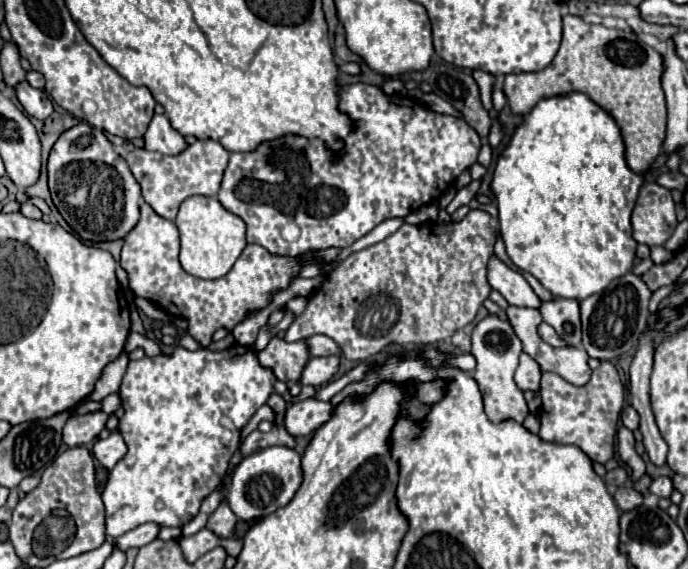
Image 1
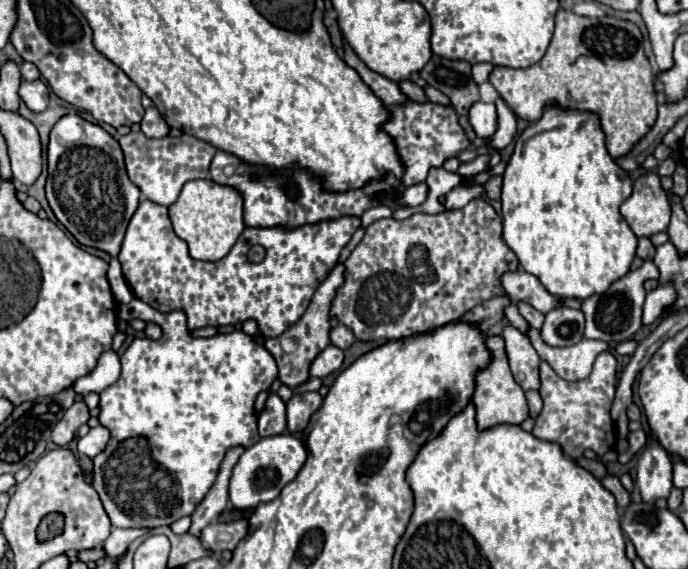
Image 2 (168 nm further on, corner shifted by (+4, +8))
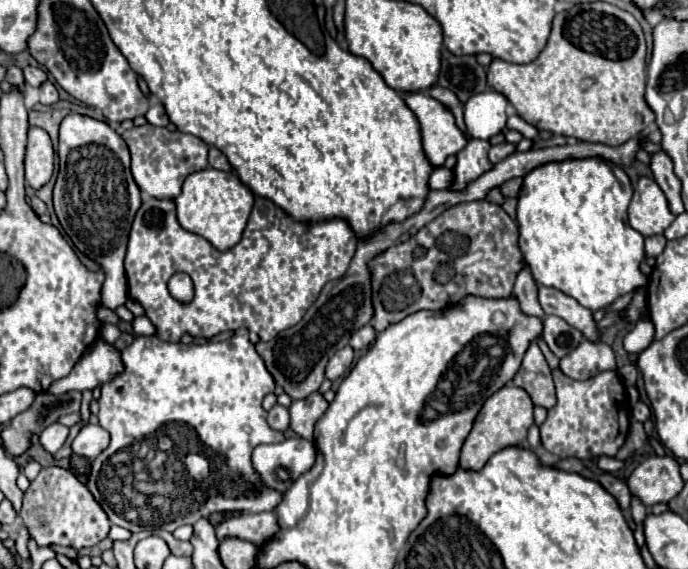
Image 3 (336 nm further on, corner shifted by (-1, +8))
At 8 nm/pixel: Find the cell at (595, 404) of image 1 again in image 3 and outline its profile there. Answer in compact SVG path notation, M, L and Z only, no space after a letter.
M554 370L554 384L558 404L548 410L546 422L540 426L542 446L560 458L598 458L602 454L614 456L628 436L630 416L626 388L616 372L600 372L590 380L578 382Z

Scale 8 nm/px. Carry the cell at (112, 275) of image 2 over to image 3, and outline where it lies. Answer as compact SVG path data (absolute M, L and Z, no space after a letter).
M68 114L60 124L60 172L54 186L56 216L72 244L104 272L100 302L114 310L128 300L124 254L128 232L140 208L140 190L130 172L126 142L106 124L82 114Z

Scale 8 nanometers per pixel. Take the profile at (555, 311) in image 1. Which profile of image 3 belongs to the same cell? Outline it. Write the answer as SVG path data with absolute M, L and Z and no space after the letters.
M546 316L544 318L542 338L544 338L544 342L548 344L548 348L552 350L552 354L556 358L564 358L574 348L578 348L578 344L582 342L584 336L580 334L580 330L572 328L562 318L558 318L558 316Z

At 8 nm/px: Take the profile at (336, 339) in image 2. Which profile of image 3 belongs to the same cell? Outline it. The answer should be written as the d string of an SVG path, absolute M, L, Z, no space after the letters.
M366 324L364 328L360 328L360 330L352 336L350 346L352 346L354 350L362 350L362 348L368 348L374 340L376 340L376 330L374 330L372 324Z

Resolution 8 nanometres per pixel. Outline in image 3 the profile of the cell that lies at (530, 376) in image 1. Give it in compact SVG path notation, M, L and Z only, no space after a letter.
M536 342L530 344L512 384L518 388L524 388L528 392L528 396L532 398L534 406L542 406L542 408L550 410L556 404L552 370Z

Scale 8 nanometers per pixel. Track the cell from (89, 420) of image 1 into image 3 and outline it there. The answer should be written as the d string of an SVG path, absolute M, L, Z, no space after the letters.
M50 424L50 428L44 428L44 430L38 434L38 442L42 444L42 448L44 448L46 452L54 454L56 450L62 448L66 436L68 436L68 426Z

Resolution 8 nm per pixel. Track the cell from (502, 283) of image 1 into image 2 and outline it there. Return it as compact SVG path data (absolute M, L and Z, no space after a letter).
M515 270L515 272L505 272L501 276L501 286L505 294L513 302L525 300L525 304L537 308L539 312L547 314L551 308L559 306L557 298L545 290L545 286L533 276L527 274L525 270Z

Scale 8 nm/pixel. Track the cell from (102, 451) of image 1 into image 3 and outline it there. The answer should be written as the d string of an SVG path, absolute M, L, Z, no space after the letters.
M86 424L72 442L72 450L78 456L94 460L110 442L110 434L98 424Z

